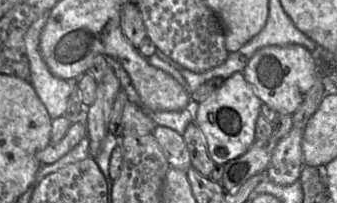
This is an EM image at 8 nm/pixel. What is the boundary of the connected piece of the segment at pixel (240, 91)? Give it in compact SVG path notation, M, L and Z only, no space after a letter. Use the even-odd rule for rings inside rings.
M242 72L234 73L224 81L220 89L198 104L195 110L195 122L202 131L208 154L215 164L224 165L240 157L251 147L256 140L255 127L262 104ZM218 147L226 150L224 156L216 154Z

